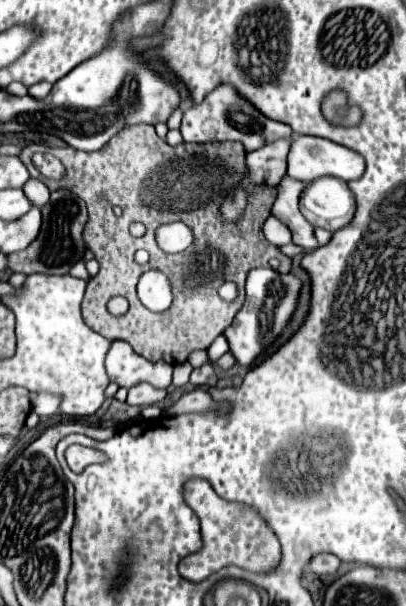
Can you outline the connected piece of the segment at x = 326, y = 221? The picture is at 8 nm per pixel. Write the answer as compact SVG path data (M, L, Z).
M319 178L301 194L301 212L319 228L337 232L345 228L355 216L355 196L347 182L339 178Z

